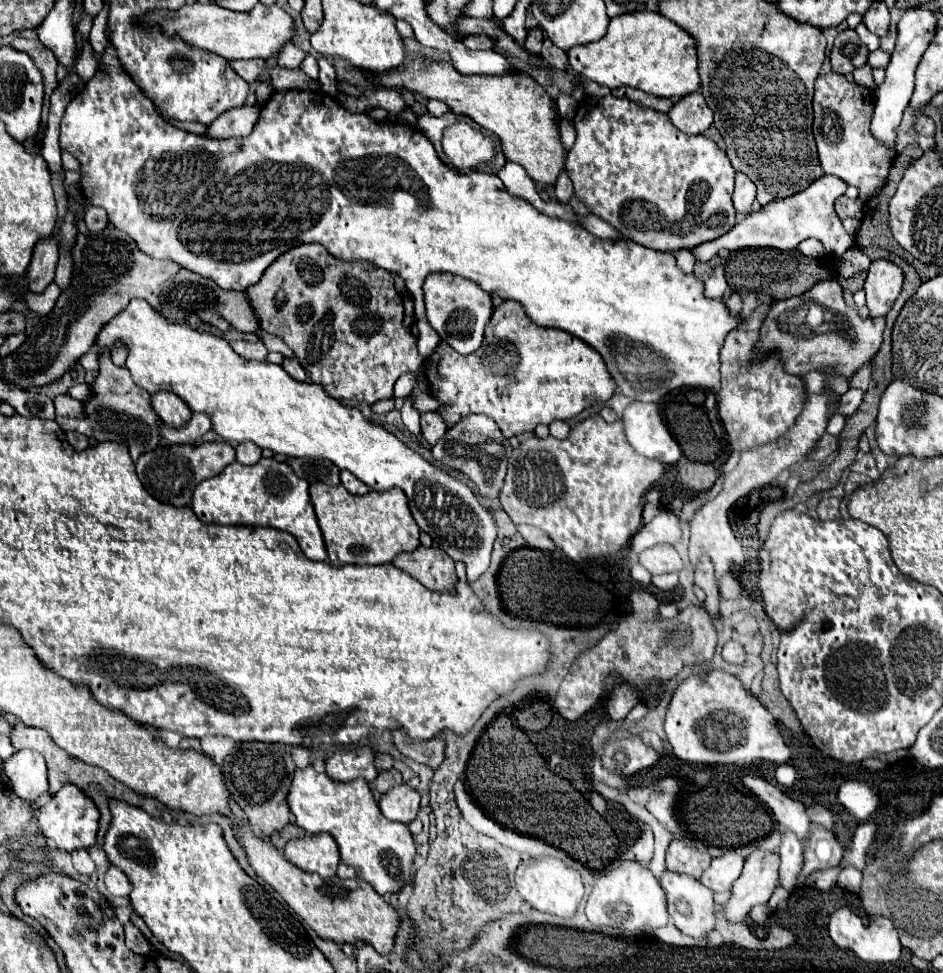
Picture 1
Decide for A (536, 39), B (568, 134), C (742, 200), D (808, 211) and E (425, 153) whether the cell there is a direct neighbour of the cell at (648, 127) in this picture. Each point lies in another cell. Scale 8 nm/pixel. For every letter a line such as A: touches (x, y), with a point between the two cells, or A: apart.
A: apart
B: touches (576, 133)
C: touches (732, 193)
D: touches (714, 239)
E: touches (648, 247)

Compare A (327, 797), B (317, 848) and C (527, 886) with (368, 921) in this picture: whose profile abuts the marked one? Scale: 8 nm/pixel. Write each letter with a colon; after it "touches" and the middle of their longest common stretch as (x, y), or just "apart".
A: touches (371, 886)
B: touches (304, 870)
C: apart

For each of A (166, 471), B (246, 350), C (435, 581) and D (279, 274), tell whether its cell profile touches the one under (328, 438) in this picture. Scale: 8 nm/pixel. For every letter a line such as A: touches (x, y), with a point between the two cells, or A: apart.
A: touches (227, 441)
B: touches (244, 357)
C: touches (445, 552)
D: touches (325, 391)

